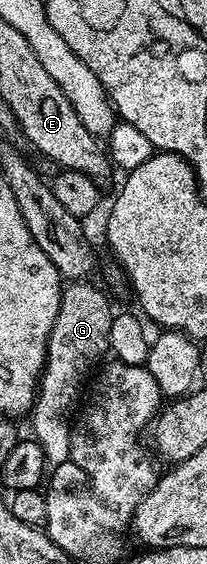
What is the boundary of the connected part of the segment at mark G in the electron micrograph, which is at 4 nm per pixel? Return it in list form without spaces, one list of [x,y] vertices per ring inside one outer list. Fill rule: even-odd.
[[[77,280],[62,289],[59,312],[52,326],[51,336],[48,338],[48,356],[45,358],[45,367],[41,373],[38,397],[33,403],[29,416],[33,424],[34,434],[32,435],[43,448],[46,463],[52,467],[53,465],[66,465],[69,462],[72,427],[71,416],[69,418],[68,414],[80,403],[86,389],[85,382],[93,366],[104,353],[108,353],[110,328],[114,317],[115,314],[114,311],[111,312],[108,298],[97,287],[91,285],[90,281]]]

